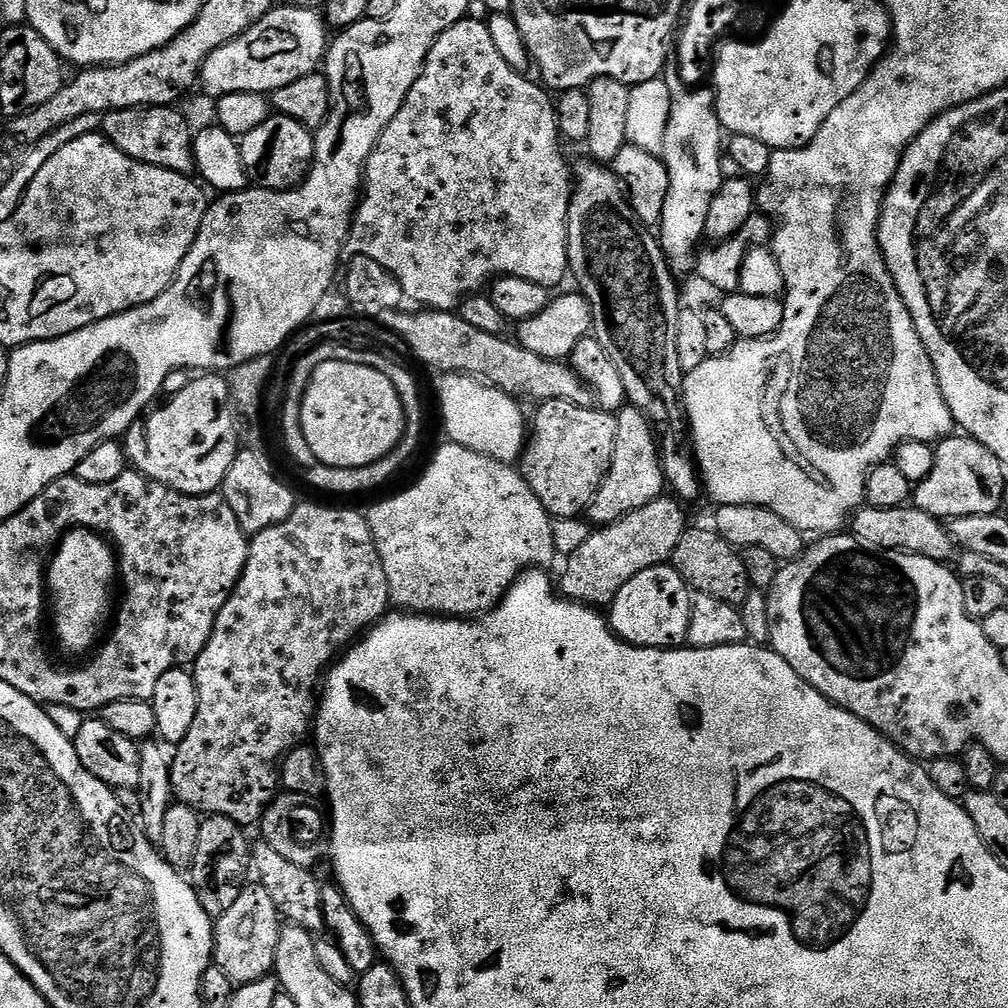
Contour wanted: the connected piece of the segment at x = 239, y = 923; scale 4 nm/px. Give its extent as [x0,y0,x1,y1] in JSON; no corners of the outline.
[212,886,282,986]

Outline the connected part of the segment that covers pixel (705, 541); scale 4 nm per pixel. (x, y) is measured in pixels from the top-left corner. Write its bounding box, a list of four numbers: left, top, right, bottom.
[670,526,750,606]

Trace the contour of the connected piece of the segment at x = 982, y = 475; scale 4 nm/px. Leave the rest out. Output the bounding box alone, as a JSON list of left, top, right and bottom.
[914,434,1005,522]

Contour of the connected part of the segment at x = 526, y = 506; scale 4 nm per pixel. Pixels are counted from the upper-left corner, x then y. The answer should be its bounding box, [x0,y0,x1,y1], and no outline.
[366,442,558,618]

